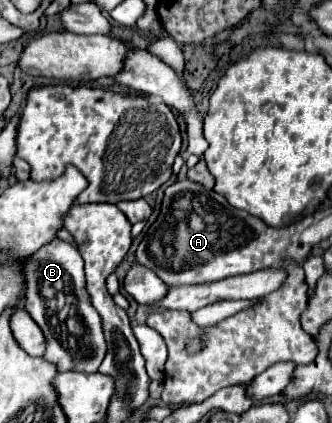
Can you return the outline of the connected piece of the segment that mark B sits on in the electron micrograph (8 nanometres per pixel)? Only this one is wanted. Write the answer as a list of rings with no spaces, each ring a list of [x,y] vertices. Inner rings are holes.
[[[54,238],[48,246],[36,250],[28,262],[20,262],[20,266],[26,284],[26,310],[42,328],[48,342],[46,360],[54,362],[60,372],[98,372],[106,354],[106,340],[100,316],[92,308],[86,292],[84,262],[78,250],[70,242]]]

